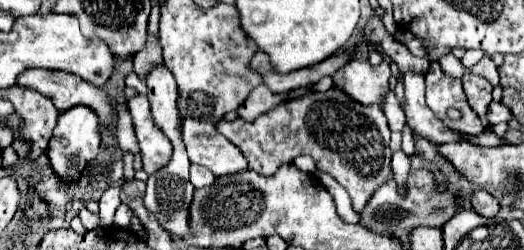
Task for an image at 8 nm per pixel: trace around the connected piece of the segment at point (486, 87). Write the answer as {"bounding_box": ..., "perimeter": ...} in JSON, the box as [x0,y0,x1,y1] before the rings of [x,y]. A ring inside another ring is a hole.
{"bounding_box":[462,76,492,130],"perimeter":[[[462,76],[462,84],[464,84],[468,104],[480,116],[480,120],[484,124],[484,130],[486,130],[490,126],[490,124],[486,124],[486,108],[492,102],[492,86],[490,86],[490,82],[484,80],[482,76]]]}

